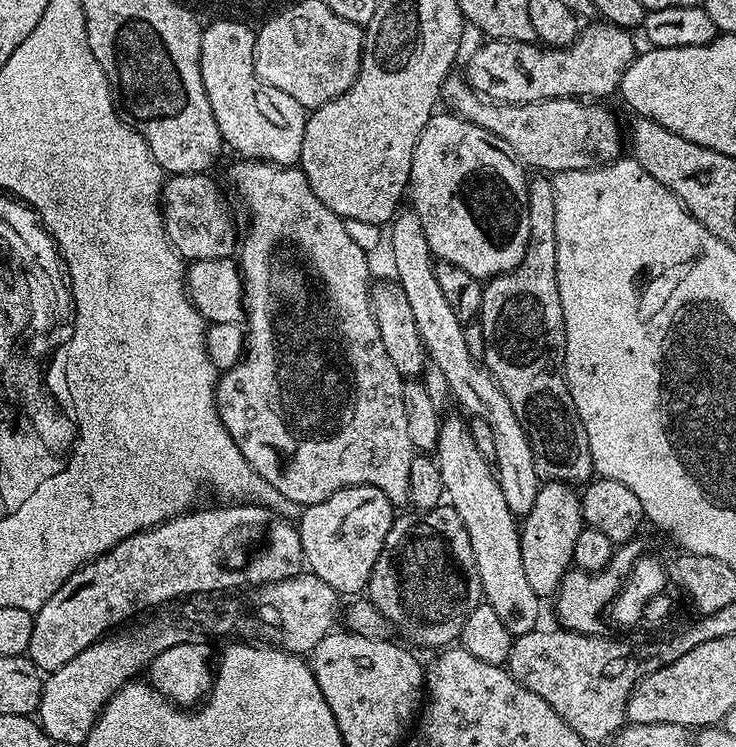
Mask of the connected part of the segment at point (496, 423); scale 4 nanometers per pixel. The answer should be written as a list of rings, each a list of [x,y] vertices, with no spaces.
[[[406,210],[406,213],[399,213],[393,219],[391,228],[390,246],[396,270],[394,274],[397,283],[406,291],[406,298],[409,299],[410,310],[414,313],[415,325],[418,326],[427,357],[445,374],[453,399],[458,404],[460,402],[471,417],[482,418],[488,423],[496,451],[493,458],[494,471],[502,494],[505,495],[506,504],[512,513],[525,516],[534,506],[540,485],[525,428],[490,371],[481,361],[474,359],[467,349],[465,325],[454,314],[450,302],[439,287],[438,278],[434,276],[434,257],[421,228],[419,216]]]

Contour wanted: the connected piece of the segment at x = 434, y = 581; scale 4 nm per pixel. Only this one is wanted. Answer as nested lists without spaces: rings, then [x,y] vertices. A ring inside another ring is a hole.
[[[441,506],[412,515],[416,516],[397,515],[393,519],[382,554],[378,554],[378,562],[374,562],[374,570],[368,579],[366,596],[392,623],[393,629],[400,631],[401,628],[414,643],[424,648],[440,650],[459,641],[462,626],[466,626],[466,618],[470,618],[470,610],[482,602],[478,566],[474,562],[474,549],[470,547],[470,534],[466,534],[458,510]]]

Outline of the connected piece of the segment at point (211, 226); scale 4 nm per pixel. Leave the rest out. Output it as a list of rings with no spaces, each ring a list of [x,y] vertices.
[[[172,174],[165,179],[162,211],[170,243],[185,261],[232,256],[238,248],[236,224],[220,188],[208,174]]]

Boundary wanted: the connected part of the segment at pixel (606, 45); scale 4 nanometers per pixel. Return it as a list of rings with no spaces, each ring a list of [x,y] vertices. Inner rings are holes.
[[[595,22],[581,27],[573,44],[565,48],[550,48],[526,40],[489,39],[468,60],[466,79],[475,92],[497,100],[499,104],[539,104],[542,100],[559,100],[561,98],[600,98],[608,96],[619,89],[622,74],[632,65],[638,55],[638,47],[632,41],[633,33],[627,28],[619,28],[607,22]]]

